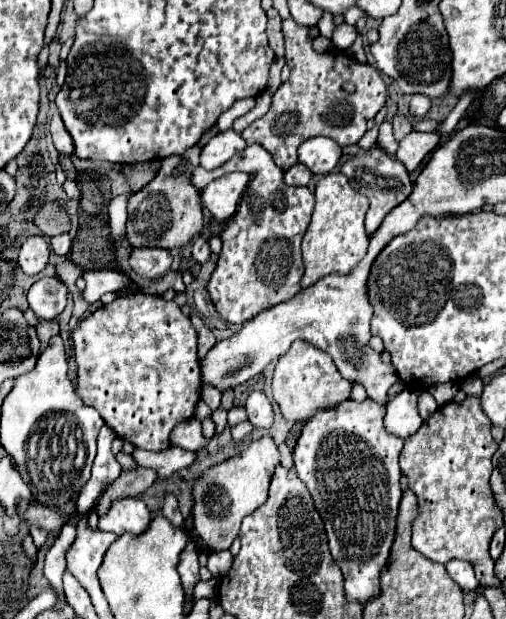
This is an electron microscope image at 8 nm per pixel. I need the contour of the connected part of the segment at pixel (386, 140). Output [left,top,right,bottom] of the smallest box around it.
[377,122,397,154]

